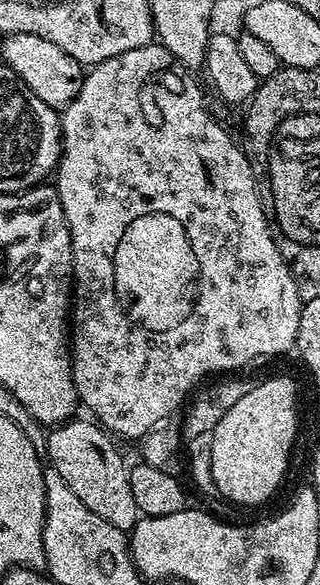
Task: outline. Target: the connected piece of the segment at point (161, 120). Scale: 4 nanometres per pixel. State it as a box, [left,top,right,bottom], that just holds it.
[56,44,304,440]

